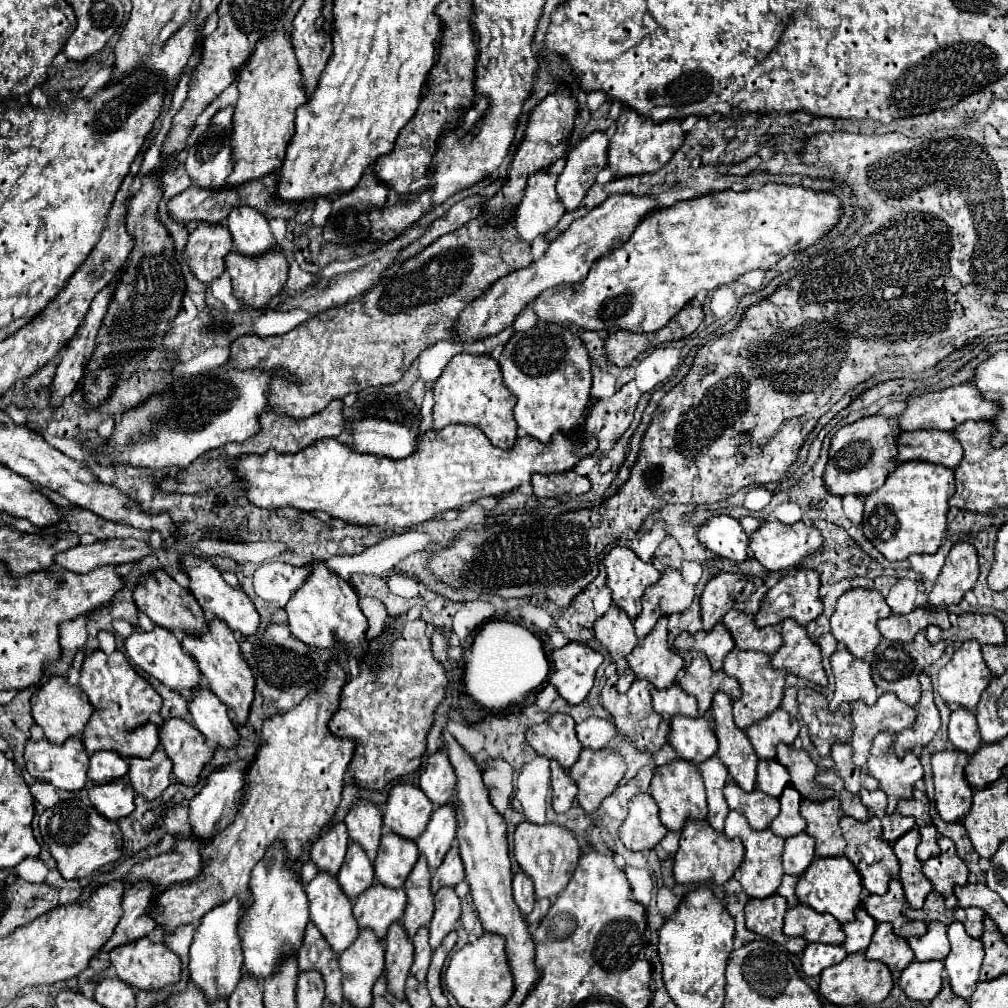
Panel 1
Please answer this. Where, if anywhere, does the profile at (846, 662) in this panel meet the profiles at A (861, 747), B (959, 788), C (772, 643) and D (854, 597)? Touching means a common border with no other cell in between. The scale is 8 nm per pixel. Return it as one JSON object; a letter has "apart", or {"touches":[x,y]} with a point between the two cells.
{"A":{"touches":[866,703]},"B":"apart","C":"apart","D":{"touches":[852,653]}}

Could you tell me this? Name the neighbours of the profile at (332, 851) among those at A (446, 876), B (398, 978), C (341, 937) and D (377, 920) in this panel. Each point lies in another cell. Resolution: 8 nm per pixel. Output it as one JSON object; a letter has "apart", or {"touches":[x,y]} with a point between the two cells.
{"A":"apart","B":"apart","C":{"touches":[328,872]},"D":"apart"}

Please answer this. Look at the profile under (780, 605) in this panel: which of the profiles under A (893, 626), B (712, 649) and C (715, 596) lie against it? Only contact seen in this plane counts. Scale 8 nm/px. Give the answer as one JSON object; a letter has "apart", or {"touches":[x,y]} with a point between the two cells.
{"A":"apart","B":"apart","C":{"touches":[761,602]}}

